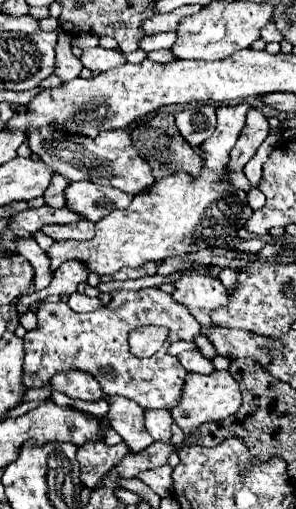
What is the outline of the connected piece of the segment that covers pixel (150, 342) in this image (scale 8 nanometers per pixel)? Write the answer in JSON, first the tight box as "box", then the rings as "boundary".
{"box":[130,326,168,358],"boundary":[[[142,326],[130,332],[130,352],[138,358],[150,358],[158,352],[168,336],[164,326]]]}

